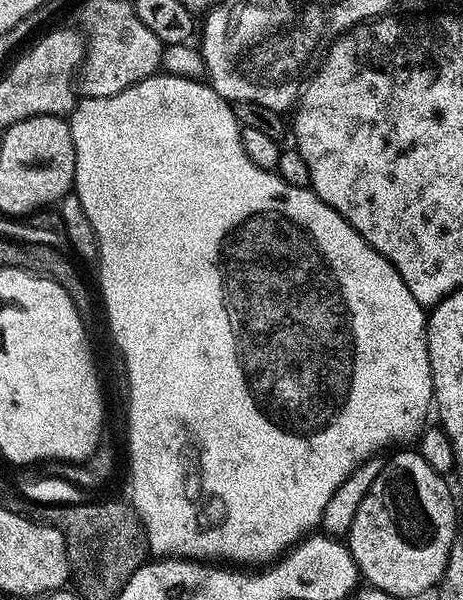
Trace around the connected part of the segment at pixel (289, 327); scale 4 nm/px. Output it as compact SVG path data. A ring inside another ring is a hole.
M154 75L154 76L151 76L151 77L148 77L148 78L147 78L147 79L143 79L143 80L142 80L142 81L140 81L140 82L139 82L139 83L135 83L135 84L134 84L134 85L132 85L132 86L131 86L131 87L127 87L127 88L126 88L126 89L124 89L124 90L123 90L123 91L119 91L119 95L111 95L111 96L110 96L110 97L87 97L87 96L82 96L82 97L81 97L81 98L80 98L80 100L78 100L78 102L77 102L77 104L76 104L76 105L74 105L74 107L73 107L73 112L72 112L72 114L71 114L71 116L70 116L70 117L69 117L69 118L68 118L68 123L69 123L69 126L70 126L70 127L71 127L71 135L72 135L72 136L73 136L73 142L74 142L74 143L75 143L75 175L74 175L74 176L73 176L73 184L74 184L74 186L75 186L75 192L76 192L76 195L77 195L77 198L78 198L78 199L79 199L79 203L80 203L80 204L81 204L81 206L82 206L82 207L83 207L83 211L84 211L84 212L85 212L85 214L86 214L86 215L87 215L87 219L89 219L89 220L90 220L90 223L91 223L91 227L93 227L93 228L94 228L94 232L95 232L95 234L96 234L96 235L97 235L97 257L98 257L98 258L99 258L99 262L100 262L100 261L101 261L101 286L99 286L99 293L101 293L101 294L102 294L102 295L104 295L104 297L108 297L108 303L109 303L109 313L110 313L110 315L111 315L111 316L112 316L112 323L113 323L113 329L114 329L114 330L116 330L116 337L118 337L118 341L119 341L119 342L120 342L120 343L121 343L121 348L122 348L122 349L123 349L123 350L124 350L124 358L125 358L125 360L126 360L126 365L125 365L125 367L124 367L124 368L123 368L123 373L124 373L124 374L126 374L126 375L127 375L127 376L129 376L129 458L127 458L127 465L128 465L128 466L130 466L130 467L132 467L132 469L133 469L133 470L135 470L135 483L136 483L136 485L137 485L137 488L136 488L136 499L137 499L137 505L138 505L138 508L139 508L139 510L140 510L140 511L141 511L141 514L142 514L142 517L145 517L145 522L146 522L146 525L148 525L148 526L149 526L149 534L150 534L150 536L151 536L151 537L152 537L152 540L153 540L153 548L154 548L154 549L157 549L157 551L158 551L158 558L159 558L159 559L160 559L160 558L163 558L163 557L180 557L180 556L182 556L182 555L184 555L184 556L186 556L186 557L188 557L188 558L190 558L190 559L226 559L226 560L227 560L227 561L228 561L228 562L231 562L231 563L241 563L241 562L237 562L237 561L261 561L261 562L257 562L257 563L269 563L269 562L272 562L272 561L273 561L273 560L274 560L274 559L277 559L277 558L280 558L280 557L281 557L281 556L282 556L282 554L284 554L284 553L285 553L285 552L286 552L286 551L288 551L288 550L290 550L290 549L292 549L292 548L293 548L293 546L294 546L294 545L296 545L296 544L297 544L297 542L298 542L298 541L300 541L300 540L302 540L302 538L304 538L304 537L305 537L305 536L306 536L306 535L309 535L309 534L312 534L312 533L313 533L313 532L314 532L314 530L316 530L316 529L317 529L317 528L318 528L318 526L320 526L320 523L321 523L321 516L322 516L322 515L323 515L323 507L327 507L327 499L331 499L331 495L335 495L335 491L336 491L336 490L337 490L337 488L338 488L338 487L339 487L339 483L343 483L343 479L347 479L347 475L351 475L351 471L355 471L355 467L359 467L359 463L363 463L363 462L364 462L364 461L366 461L366 459L368 459L368 458L369 458L369 457L371 457L371 456L374 456L374 455L377 455L377 454L380 454L380 453L381 453L381 452L382 452L382 450L381 450L381 448L383 448L383 447L384 447L384 445L389 445L389 444L391 444L391 443L392 443L392 441L397 441L397 440L399 440L399 439L400 439L400 437L405 437L405 436L407 436L407 435L408 435L408 433L413 433L413 432L414 432L414 433L413 433L413 434L416 434L416 433L417 433L417 432L418 432L418 430L420 430L420 429L421 429L421 428L422 428L422 425L423 425L423 422L421 422L421 420L423 420L423 419L424 419L424 417L425 417L425 416L427 416L427 415L428 415L428 413L431 413L431 406L432 406L432 405L433 405L433 404L434 404L434 399L433 399L433 376L432 376L432 375L431 375L431 363L430 363L430 362L429 362L429 344L428 344L428 343L427 343L427 331L426 331L426 330L425 330L425 327L426 327L426 324L427 324L427 309L426 309L426 306L423 306L423 305L420 305L420 303L419 303L419 302L417 302L417 300L416 300L416 299L415 299L415 295L411 295L411 291L407 291L407 283L403 283L403 279L402 279L402 278L401 278L401 276L400 276L400 275L399 275L399 271L395 271L395 267L394 267L394 266L393 266L393 265L392 265L392 264L391 264L391 263L390 263L390 261L389 261L389 260L388 260L388 259L386 259L386 258L385 258L385 257L384 257L384 256L383 256L383 255L379 255L379 251L375 251L375 247L371 247L371 246L370 246L370 245L369 245L369 244L367 244L367 243L366 243L366 241L365 241L365 240L363 240L363 239L362 239L362 238L361 238L361 236L360 236L360 235L359 235L359 231L355 231L355 227L351 227L351 223L347 223L347 219L343 219L343 215L339 215L339 214L338 214L338 213L336 213L336 211L335 211L335 210L334 210L334 209L333 209L333 208L331 208L331 206L330 206L330 205L328 205L328 204L327 204L327 203L323 203L323 199L319 199L319 198L318 198L318 197L317 197L317 195L316 195L316 193L314 193L314 192L312 192L312 191L306 191L306 190L304 190L304 189L300 189L300 188L299 188L299 187L291 187L291 186L290 186L290 185L289 185L289 184L288 184L288 183L286 183L286 182L285 182L285 180L283 180L283 178L281 178L281 177L279 177L279 176L277 176L277 174L276 174L276 172L273 172L273 171L270 171L270 170L267 170L267 169L260 169L260 168L259 168L259 167L255 167L255 163L251 163L251 159L247 159L247 151L243 151L243 143L242 143L242 142L241 142L241 130L242 130L242 127L241 127L241 124L240 124L240 123L239 123L239 122L237 122L237 117L236 117L236 115L234 115L234 114L233 114L233 105L232 105L232 104L230 104L230 102L228 102L228 101L226 101L226 100L225 100L225 98L223 98L223 97L221 97L221 96L220 96L220 95L219 95L219 94L218 94L218 93L216 93L216 92L215 92L215 90L213 90L213 86L212 86L212 85L210 85L210 84L208 84L208 83L206 83L206 82L205 82L205 81L204 81L204 80L201 80L201 79L194 79L194 78L192 78L192 77L171 77L171 76L168 76L168 75Z

